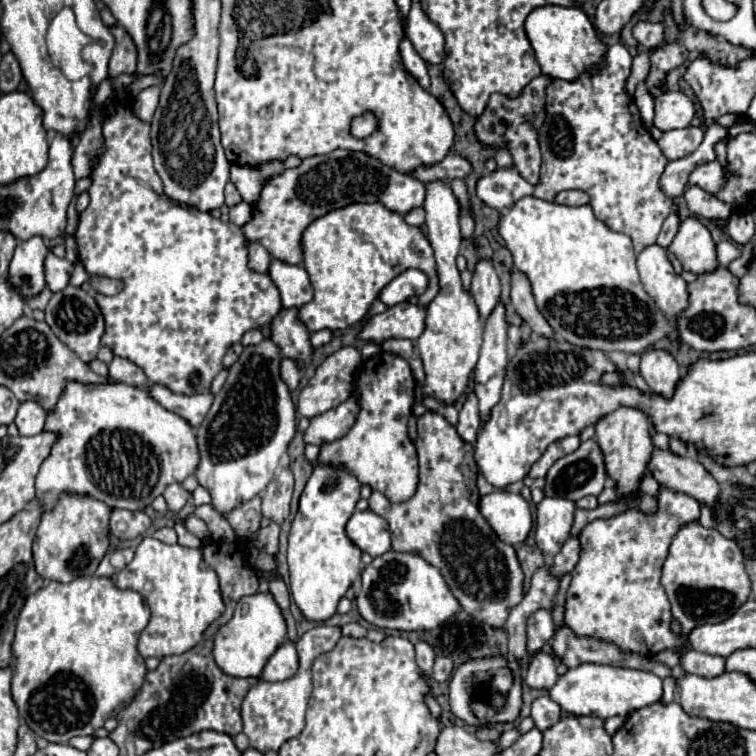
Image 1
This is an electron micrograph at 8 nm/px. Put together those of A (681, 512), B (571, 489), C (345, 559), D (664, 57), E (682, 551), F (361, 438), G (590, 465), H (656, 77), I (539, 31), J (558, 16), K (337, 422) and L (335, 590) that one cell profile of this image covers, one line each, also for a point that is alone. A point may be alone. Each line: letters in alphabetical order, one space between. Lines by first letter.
A
B G
C L
D H
E
F
I J
K

